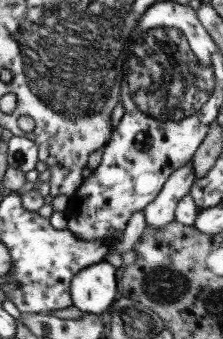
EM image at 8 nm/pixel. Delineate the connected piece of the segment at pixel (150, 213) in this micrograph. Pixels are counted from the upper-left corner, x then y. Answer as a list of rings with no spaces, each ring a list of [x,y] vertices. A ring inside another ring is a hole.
[[[193,161],[169,175],[161,192],[144,209],[145,221],[151,229],[161,229],[175,221],[177,203],[186,197],[194,185]]]

